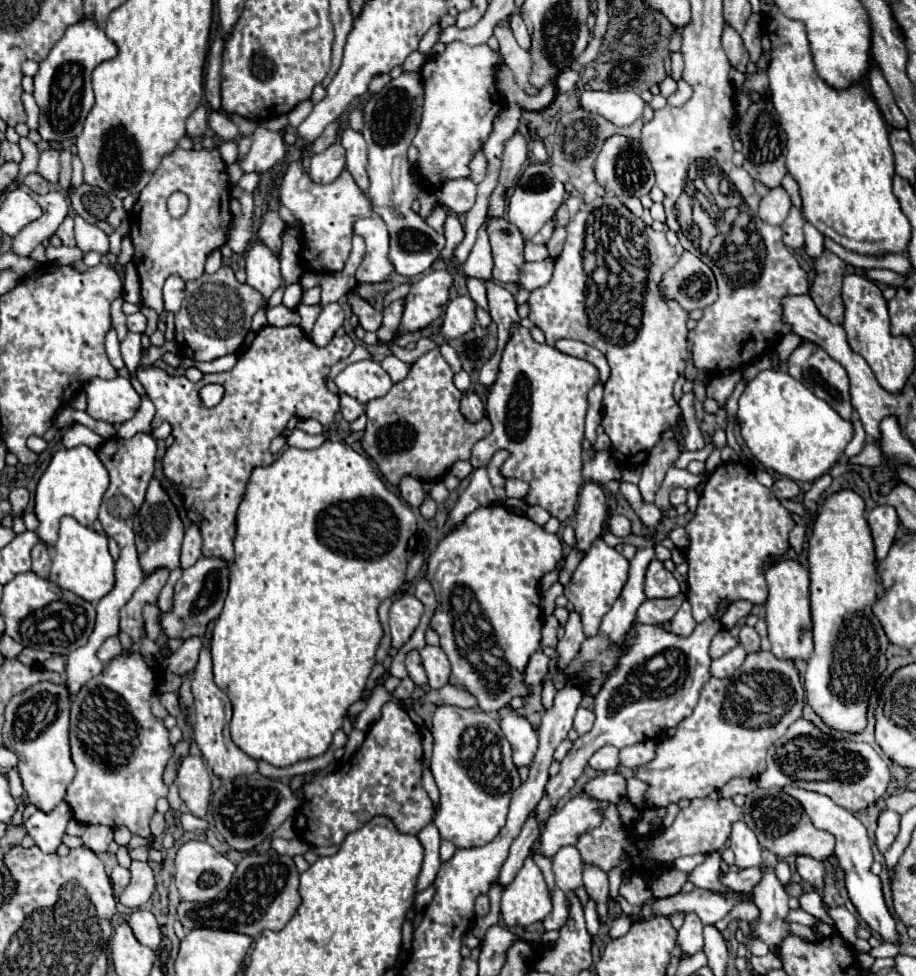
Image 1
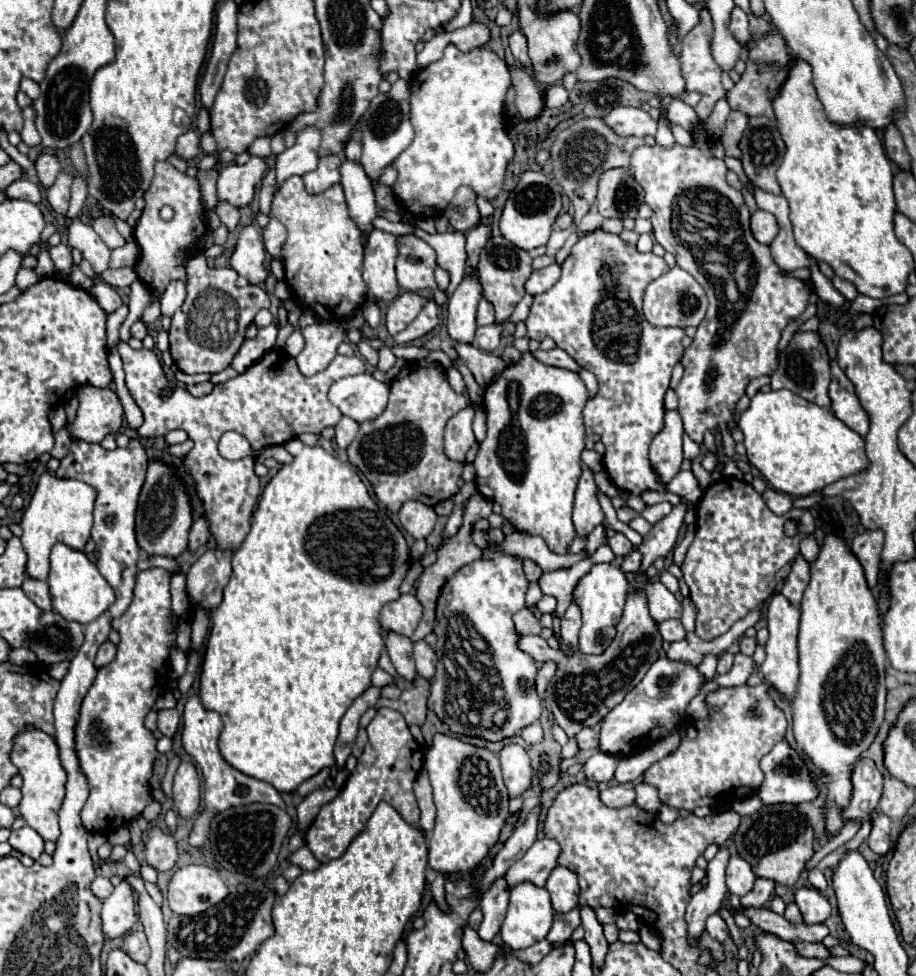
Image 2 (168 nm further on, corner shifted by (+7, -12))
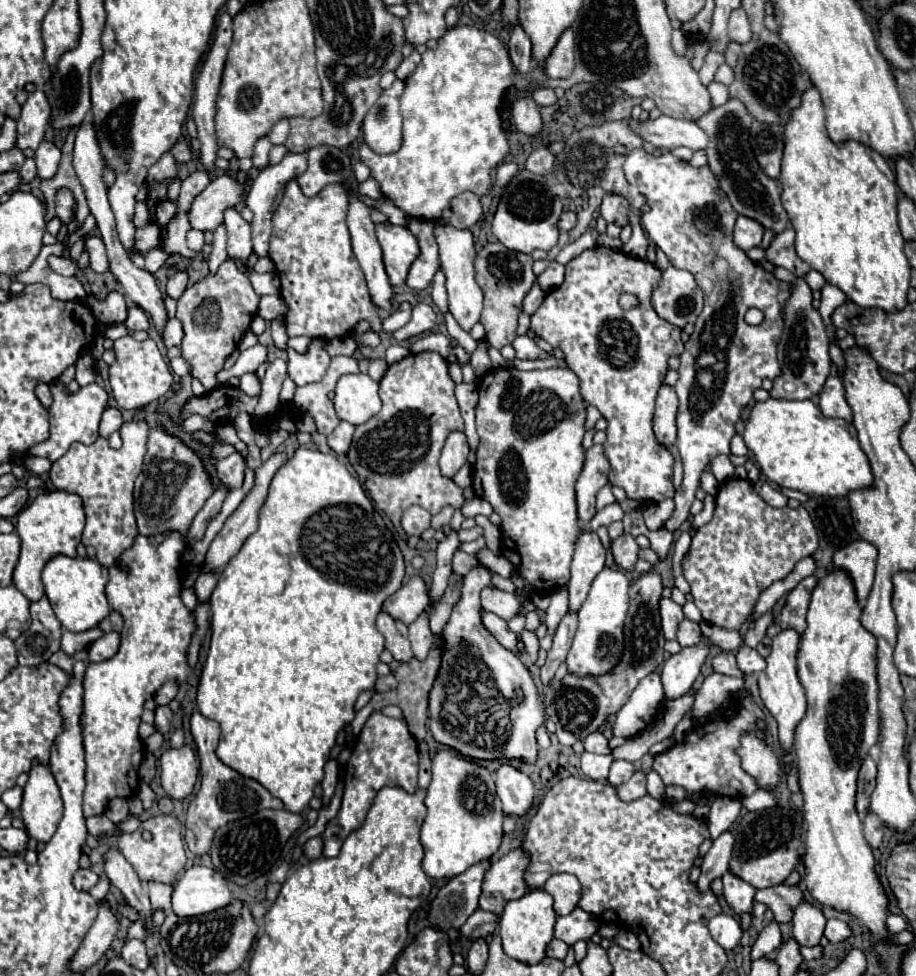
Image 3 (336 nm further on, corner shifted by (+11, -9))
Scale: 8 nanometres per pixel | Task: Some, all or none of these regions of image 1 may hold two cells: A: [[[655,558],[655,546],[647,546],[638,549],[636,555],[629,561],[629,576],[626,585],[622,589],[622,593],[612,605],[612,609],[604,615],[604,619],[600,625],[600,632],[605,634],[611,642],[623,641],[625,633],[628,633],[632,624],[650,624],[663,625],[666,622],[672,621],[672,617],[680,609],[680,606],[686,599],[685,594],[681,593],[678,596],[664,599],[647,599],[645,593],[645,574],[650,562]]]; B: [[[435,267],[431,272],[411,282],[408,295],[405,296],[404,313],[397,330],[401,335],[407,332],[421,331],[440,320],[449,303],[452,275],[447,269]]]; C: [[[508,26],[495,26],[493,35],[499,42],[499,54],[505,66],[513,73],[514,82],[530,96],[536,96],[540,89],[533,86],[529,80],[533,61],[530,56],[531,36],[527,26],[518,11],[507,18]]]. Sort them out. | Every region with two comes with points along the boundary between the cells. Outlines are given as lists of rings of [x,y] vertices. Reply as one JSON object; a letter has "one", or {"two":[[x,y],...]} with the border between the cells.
{"A":{"two":[[647,599],[636,609],[635,622]]},"B":"one","C":{"two":[[508,25],[515,41],[521,47],[528,50]]}}

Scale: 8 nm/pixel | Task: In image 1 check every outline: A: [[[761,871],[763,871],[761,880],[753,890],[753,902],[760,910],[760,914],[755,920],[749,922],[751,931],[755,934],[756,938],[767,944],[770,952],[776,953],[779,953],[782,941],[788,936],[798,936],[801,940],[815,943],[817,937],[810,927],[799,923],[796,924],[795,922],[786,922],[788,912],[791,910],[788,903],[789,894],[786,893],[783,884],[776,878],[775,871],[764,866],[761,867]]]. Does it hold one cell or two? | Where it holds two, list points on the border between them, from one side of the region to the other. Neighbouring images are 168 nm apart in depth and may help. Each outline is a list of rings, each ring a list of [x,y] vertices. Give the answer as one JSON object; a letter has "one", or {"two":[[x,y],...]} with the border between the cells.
{"A":"one"}

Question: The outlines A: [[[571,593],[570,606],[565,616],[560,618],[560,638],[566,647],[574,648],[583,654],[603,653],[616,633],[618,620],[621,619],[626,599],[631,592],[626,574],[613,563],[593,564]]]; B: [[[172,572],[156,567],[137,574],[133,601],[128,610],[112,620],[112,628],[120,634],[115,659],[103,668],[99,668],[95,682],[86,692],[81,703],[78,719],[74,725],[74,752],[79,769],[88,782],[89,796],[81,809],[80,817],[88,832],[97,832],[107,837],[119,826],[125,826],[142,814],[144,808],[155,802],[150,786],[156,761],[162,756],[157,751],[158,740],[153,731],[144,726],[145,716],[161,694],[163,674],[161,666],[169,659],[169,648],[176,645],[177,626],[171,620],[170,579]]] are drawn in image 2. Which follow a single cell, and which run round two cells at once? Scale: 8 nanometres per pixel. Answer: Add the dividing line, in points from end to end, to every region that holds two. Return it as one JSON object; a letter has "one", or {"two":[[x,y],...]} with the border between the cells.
{"A":{"two":[[570,603],[573,602],[575,604],[581,616],[577,649]]},"B":"one"}

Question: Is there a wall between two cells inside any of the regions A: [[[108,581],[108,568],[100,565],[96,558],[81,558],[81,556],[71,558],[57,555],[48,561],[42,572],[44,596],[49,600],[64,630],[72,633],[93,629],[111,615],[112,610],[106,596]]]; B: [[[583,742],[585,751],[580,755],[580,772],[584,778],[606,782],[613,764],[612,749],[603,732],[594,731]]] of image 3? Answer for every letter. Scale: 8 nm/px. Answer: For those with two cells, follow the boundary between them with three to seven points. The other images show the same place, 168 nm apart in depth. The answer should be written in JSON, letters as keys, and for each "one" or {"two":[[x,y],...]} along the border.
{"A":"one","B":{"two":[[585,751],[605,755],[611,754]]}}

